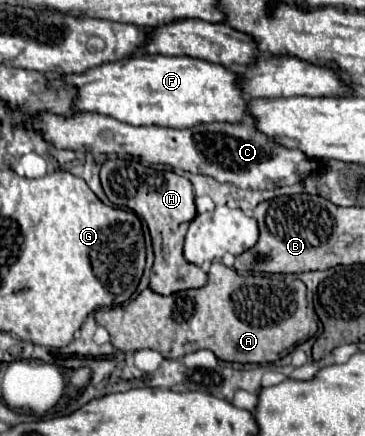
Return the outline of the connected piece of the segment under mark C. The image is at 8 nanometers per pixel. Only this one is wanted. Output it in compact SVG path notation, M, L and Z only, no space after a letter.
M76 112L70 118L56 114L42 114L30 120L30 128L42 130L44 138L56 148L90 150L104 154L132 154L150 164L168 164L174 170L186 170L192 174L206 174L218 182L230 182L250 190L274 190L278 186L290 186L304 180L308 174L320 172L320 162L304 156L302 150L288 150L272 138L264 138L260 130L250 122L242 124L200 124L186 130L162 128L162 126L130 126L110 116Z

